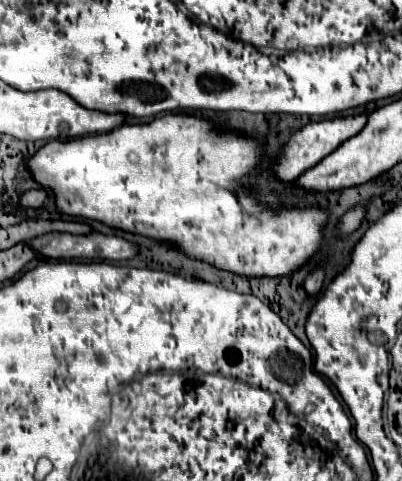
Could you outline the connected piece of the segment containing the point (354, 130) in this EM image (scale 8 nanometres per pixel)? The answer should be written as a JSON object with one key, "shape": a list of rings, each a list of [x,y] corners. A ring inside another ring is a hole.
{"shape":[[[358,114],[358,116],[348,116],[348,118],[334,118],[334,120],[322,120],[322,122],[312,122],[308,126],[304,126],[300,132],[296,132],[288,144],[284,144],[284,152],[282,158],[276,166],[276,178],[280,178],[282,182],[292,182],[296,180],[304,170],[310,170],[312,166],[316,166],[322,158],[326,158],[330,152],[334,152],[344,140],[356,136],[360,132],[360,128],[364,128],[368,116],[366,114]]]}

